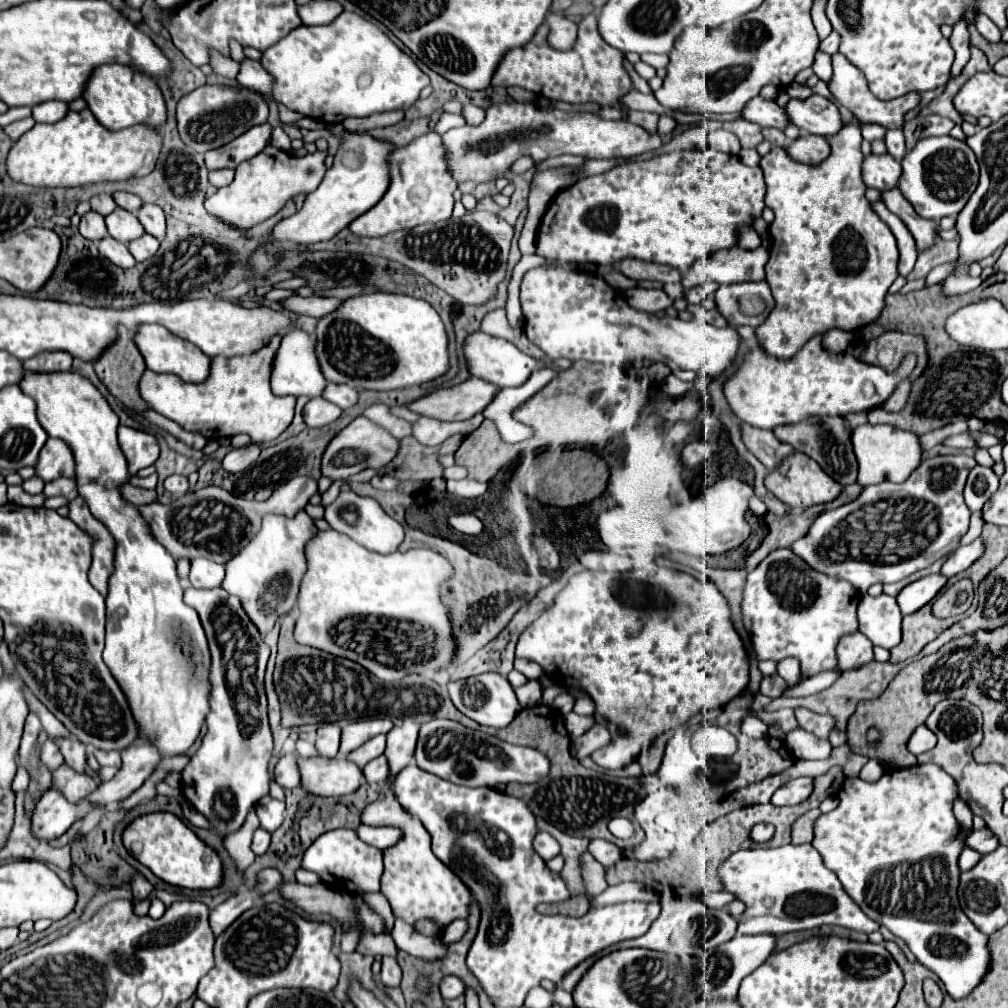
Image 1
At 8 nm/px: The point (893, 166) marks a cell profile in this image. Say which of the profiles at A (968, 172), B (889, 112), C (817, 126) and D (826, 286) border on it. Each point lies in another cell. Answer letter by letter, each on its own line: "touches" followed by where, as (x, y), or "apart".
A: touches (900, 175)
B: apart
C: apart
D: touches (861, 173)

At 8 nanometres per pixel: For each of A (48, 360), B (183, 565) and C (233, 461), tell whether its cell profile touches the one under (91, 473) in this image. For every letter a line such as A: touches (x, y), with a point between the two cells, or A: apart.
A: touches (47, 372)
B: touches (178, 576)
C: apart

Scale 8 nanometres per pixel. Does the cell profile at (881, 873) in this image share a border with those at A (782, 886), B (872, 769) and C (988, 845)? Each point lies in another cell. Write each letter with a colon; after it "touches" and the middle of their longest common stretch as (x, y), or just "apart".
A: touches (842, 886)
B: touches (872, 781)
C: touches (968, 837)

